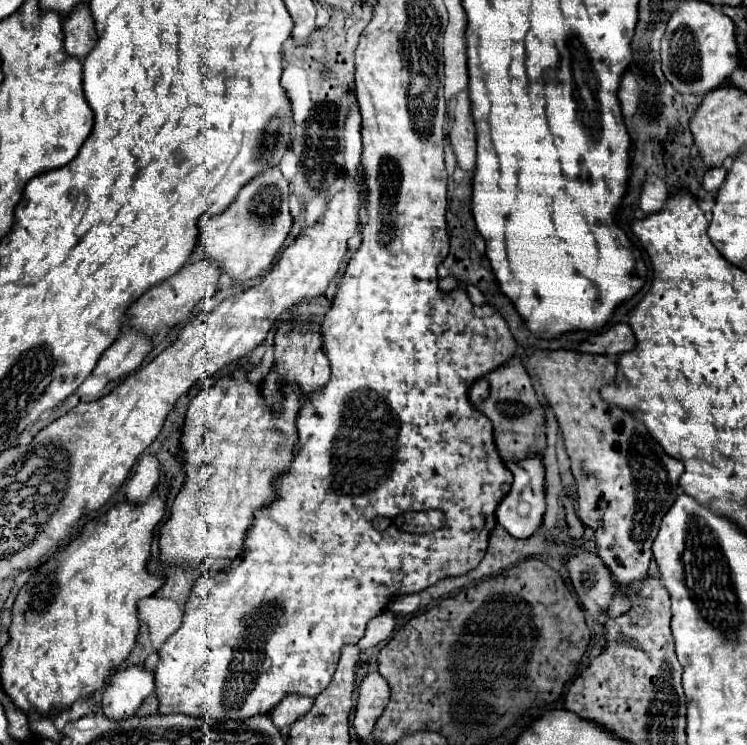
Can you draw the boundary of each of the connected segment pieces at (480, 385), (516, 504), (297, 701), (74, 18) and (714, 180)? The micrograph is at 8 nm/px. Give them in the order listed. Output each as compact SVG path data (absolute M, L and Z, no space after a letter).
M483 377L477 379L477 381L471 385L471 389L469 389L469 397L471 397L471 403L473 403L473 405L483 403L483 401L489 397L489 383L487 383Z
M543 455L525 457L523 461L505 461L505 467L513 473L515 481L511 485L509 495L497 507L495 515L497 515L499 525L503 525L509 535L513 535L517 539L527 539L543 523L543 515L545 515L545 507L547 507L547 503L545 503L545 489L547 489L545 461L543 461Z
M289 693L279 701L279 705L275 705L275 709L271 711L271 719L279 727L289 727L295 719L299 719L299 715L305 715L311 709L311 705L311 697Z
M81 1L75 11L71 11L63 21L65 31L65 51L73 57L83 59L97 41L95 33L95 21L91 19L87 1Z
M723 165L721 167L709 167L703 173L703 189L715 193L721 187L721 183L725 181L725 175L727 175L727 169Z

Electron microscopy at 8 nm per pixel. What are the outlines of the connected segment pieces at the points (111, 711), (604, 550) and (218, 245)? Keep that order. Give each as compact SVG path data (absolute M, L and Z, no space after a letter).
M141 663L119 669L103 691L103 713L111 719L127 719L135 715L137 707L155 689L153 671L145 669Z
M529 351L527 371L539 377L563 431L571 471L577 481L579 519L595 531L597 553L617 587L607 615L619 617L633 609L633 601L627 597L635 591L635 583L649 573L651 545L659 523L681 495L679 477L683 475L683 463L667 455L631 411L617 405L611 407L601 399L601 387L615 383L617 377L617 361L611 357L575 351Z
M271 167L239 191L239 197L219 215L201 219L199 243L193 251L193 257L207 257L221 265L237 281L249 281L257 275L263 275L271 265L279 249L283 247L293 225L289 213L289 185L283 179L279 167Z

